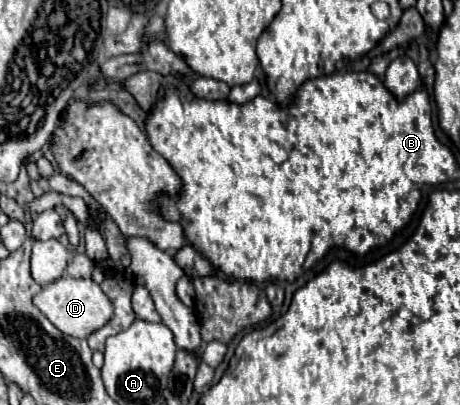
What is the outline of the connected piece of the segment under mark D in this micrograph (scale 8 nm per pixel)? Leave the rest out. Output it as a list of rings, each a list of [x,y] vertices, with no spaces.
[[[61,277],[41,289],[41,293],[35,297],[35,305],[61,333],[81,339],[89,337],[93,331],[103,327],[113,315],[111,299],[101,291],[101,287],[93,279]]]

